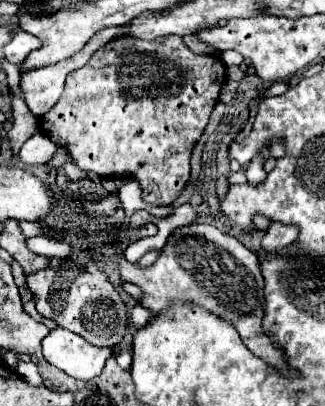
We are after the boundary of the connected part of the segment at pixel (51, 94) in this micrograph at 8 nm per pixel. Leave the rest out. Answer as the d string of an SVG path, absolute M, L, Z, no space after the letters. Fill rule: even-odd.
M128 25L104 28L100 30L100 32L97 32L86 43L82 50L73 57L62 60L62 62L58 62L58 64L52 64L52 66L46 66L46 68L38 68L38 70L32 70L32 72L24 74L24 76L22 76L24 80L20 80L20 88L22 88L22 92L24 92L24 100L26 100L28 108L30 108L30 112L32 112L36 118L42 118L42 116L58 102L58 98L60 98L60 94L62 94L64 90L66 76L68 76L72 70L84 66L94 52L116 36L123 35L128 28Z

